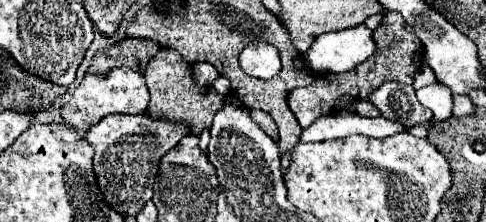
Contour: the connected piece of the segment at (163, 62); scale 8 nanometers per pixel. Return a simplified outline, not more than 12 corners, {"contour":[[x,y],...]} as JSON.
{"contour":[[162,49],[144,73],[152,119],[212,127],[224,95]]}

